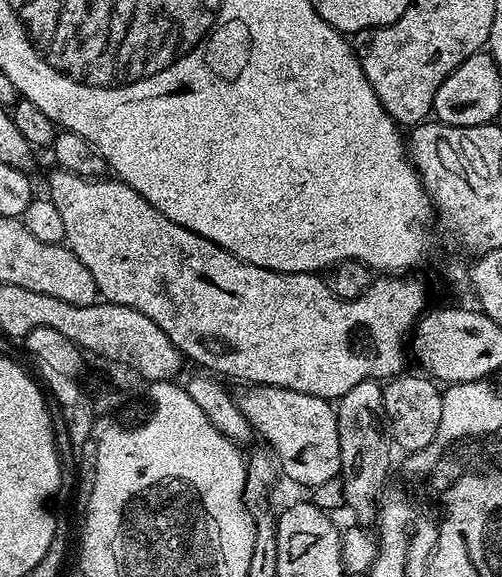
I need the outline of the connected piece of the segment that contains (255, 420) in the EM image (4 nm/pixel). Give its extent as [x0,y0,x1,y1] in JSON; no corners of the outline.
[237,385,341,489]

